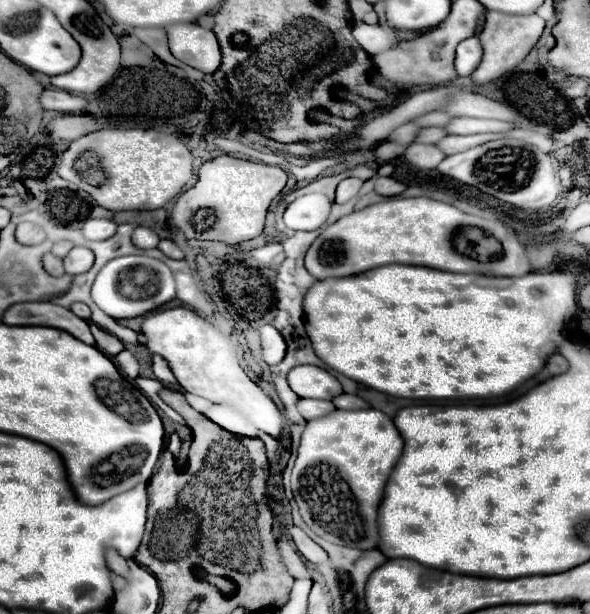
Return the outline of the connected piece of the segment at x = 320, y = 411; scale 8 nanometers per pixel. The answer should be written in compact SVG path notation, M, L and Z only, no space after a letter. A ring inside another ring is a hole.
M298 400L298 412L304 420L314 420L326 416L334 410L334 404L328 400Z

